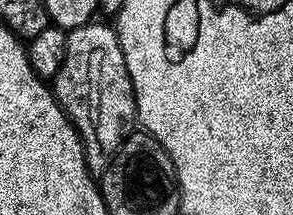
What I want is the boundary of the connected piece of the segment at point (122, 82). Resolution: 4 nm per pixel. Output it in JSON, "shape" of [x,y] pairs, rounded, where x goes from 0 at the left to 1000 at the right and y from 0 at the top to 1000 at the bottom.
{"shape":[[[331,107],[232,135],[229,251],[215,251],[215,307],[201,307],[174,377],[181,451],[208,479],[212,512],[276,628],[290,749],[321,828],[358,805],[406,679],[468,577],[447,344],[433,344],[396,126]]]}

